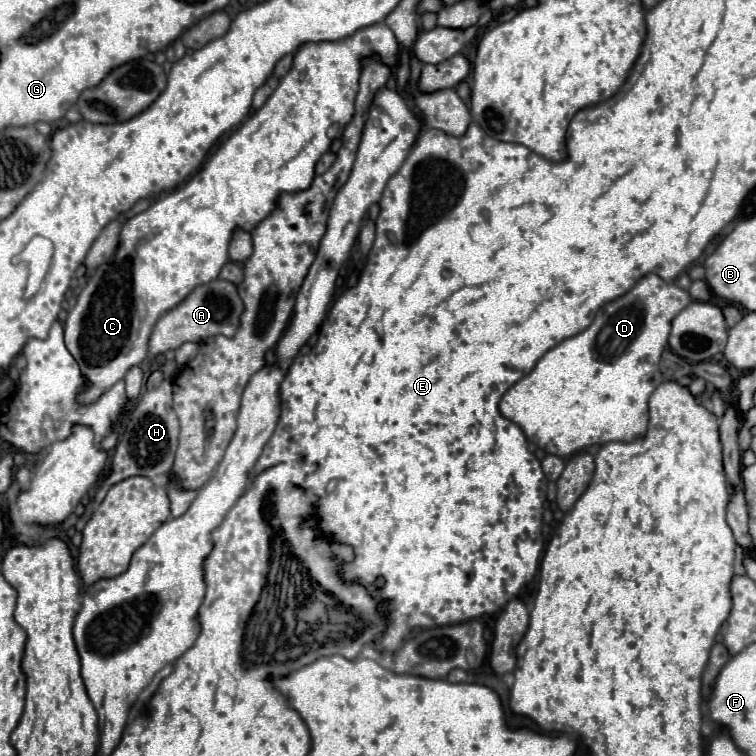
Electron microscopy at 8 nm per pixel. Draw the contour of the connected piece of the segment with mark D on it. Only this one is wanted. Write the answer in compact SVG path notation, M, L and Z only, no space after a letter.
M656 274L644 276L644 278L642 278L632 290L628 290L624 296L620 296L620 298L608 302L606 306L602 306L602 310L596 314L594 322L592 322L584 332L580 332L580 334L576 334L574 338L568 338L568 340L560 342L556 348L548 350L548 352L538 360L536 368L534 368L528 376L524 376L520 382L516 382L516 384L502 396L502 400L500 400L500 414L502 414L504 418L512 420L514 424L518 424L518 426L522 428L524 436L526 436L530 442L534 442L538 448L542 448L542 450L548 452L548 454L560 456L560 458L566 458L564 454L574 454L574 452L578 452L578 450L582 450L582 448L588 448L588 446L594 446L594 444L596 444L596 446L602 446L602 444L608 444L608 442L632 442L632 440L644 436L646 430L648 430L648 398L650 398L650 394L654 392L654 388L662 384L662 374L660 374L658 364L660 364L660 356L662 356L662 352L664 352L664 348L666 348L666 344L668 344L668 338L672 327L672 318L674 318L682 308L686 308L690 302L692 302L692 300L690 300L690 294L688 294L686 290L678 288L676 284L664 282L664 280L662 280L660 276L656 276Z

